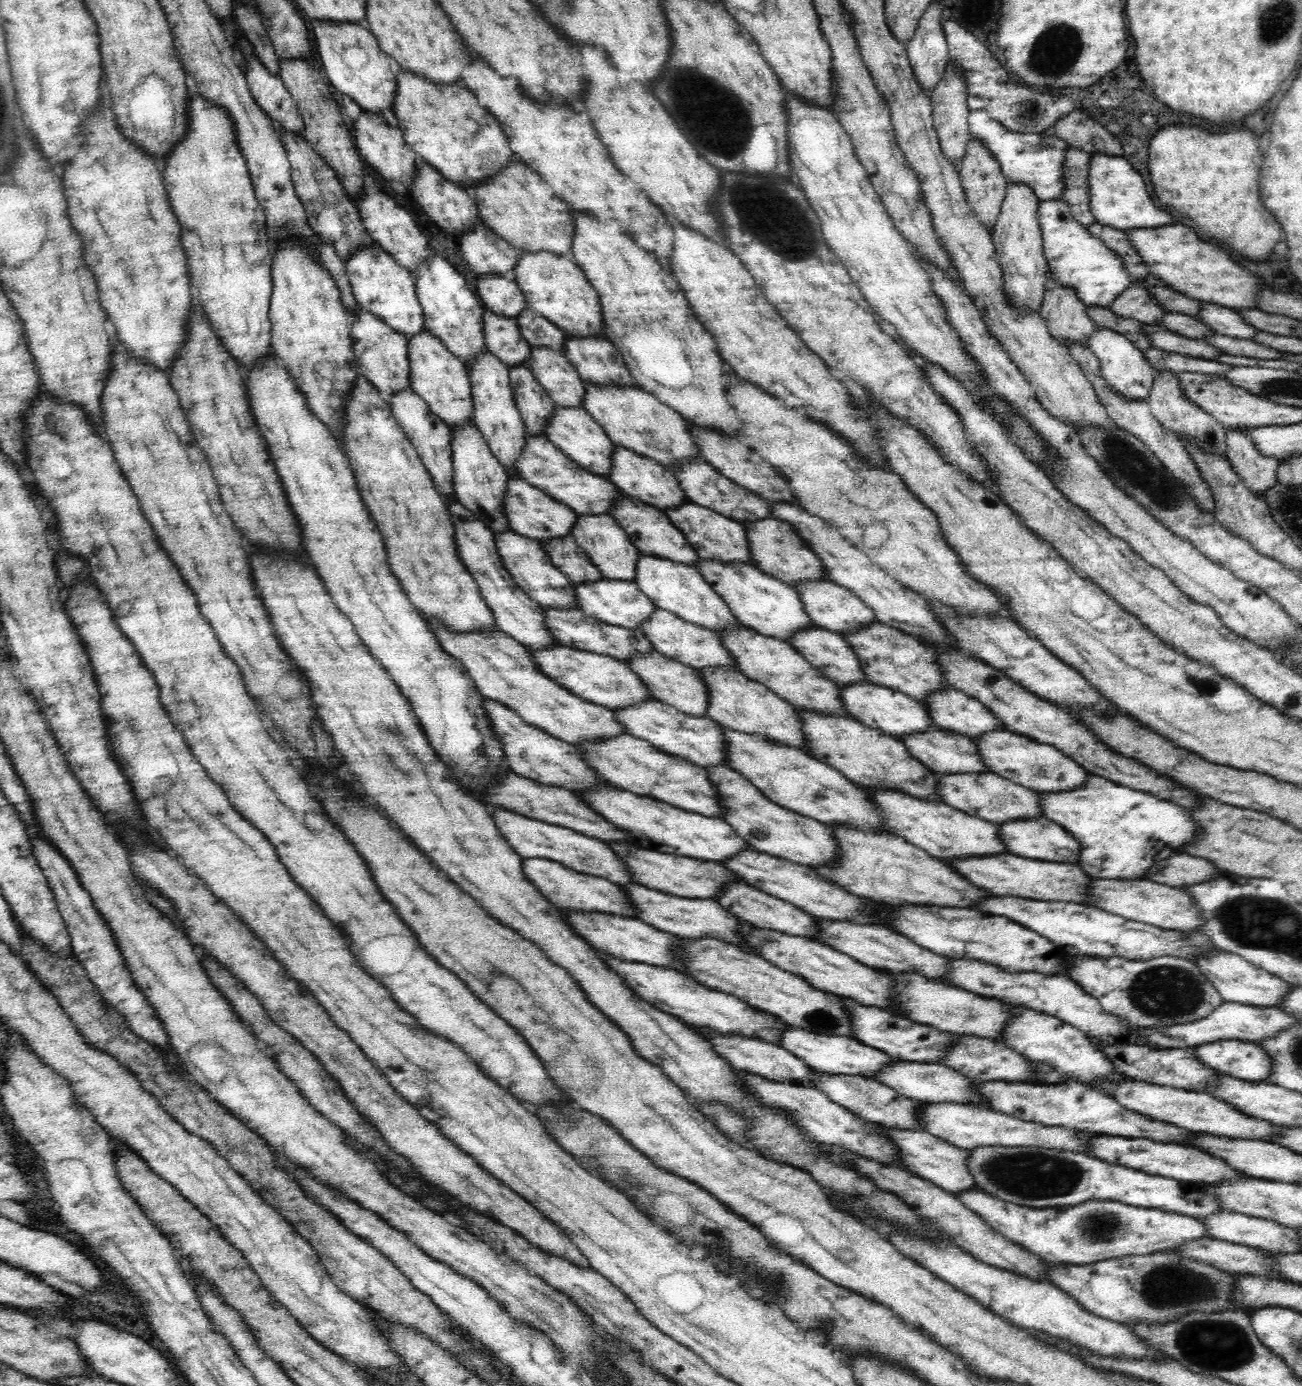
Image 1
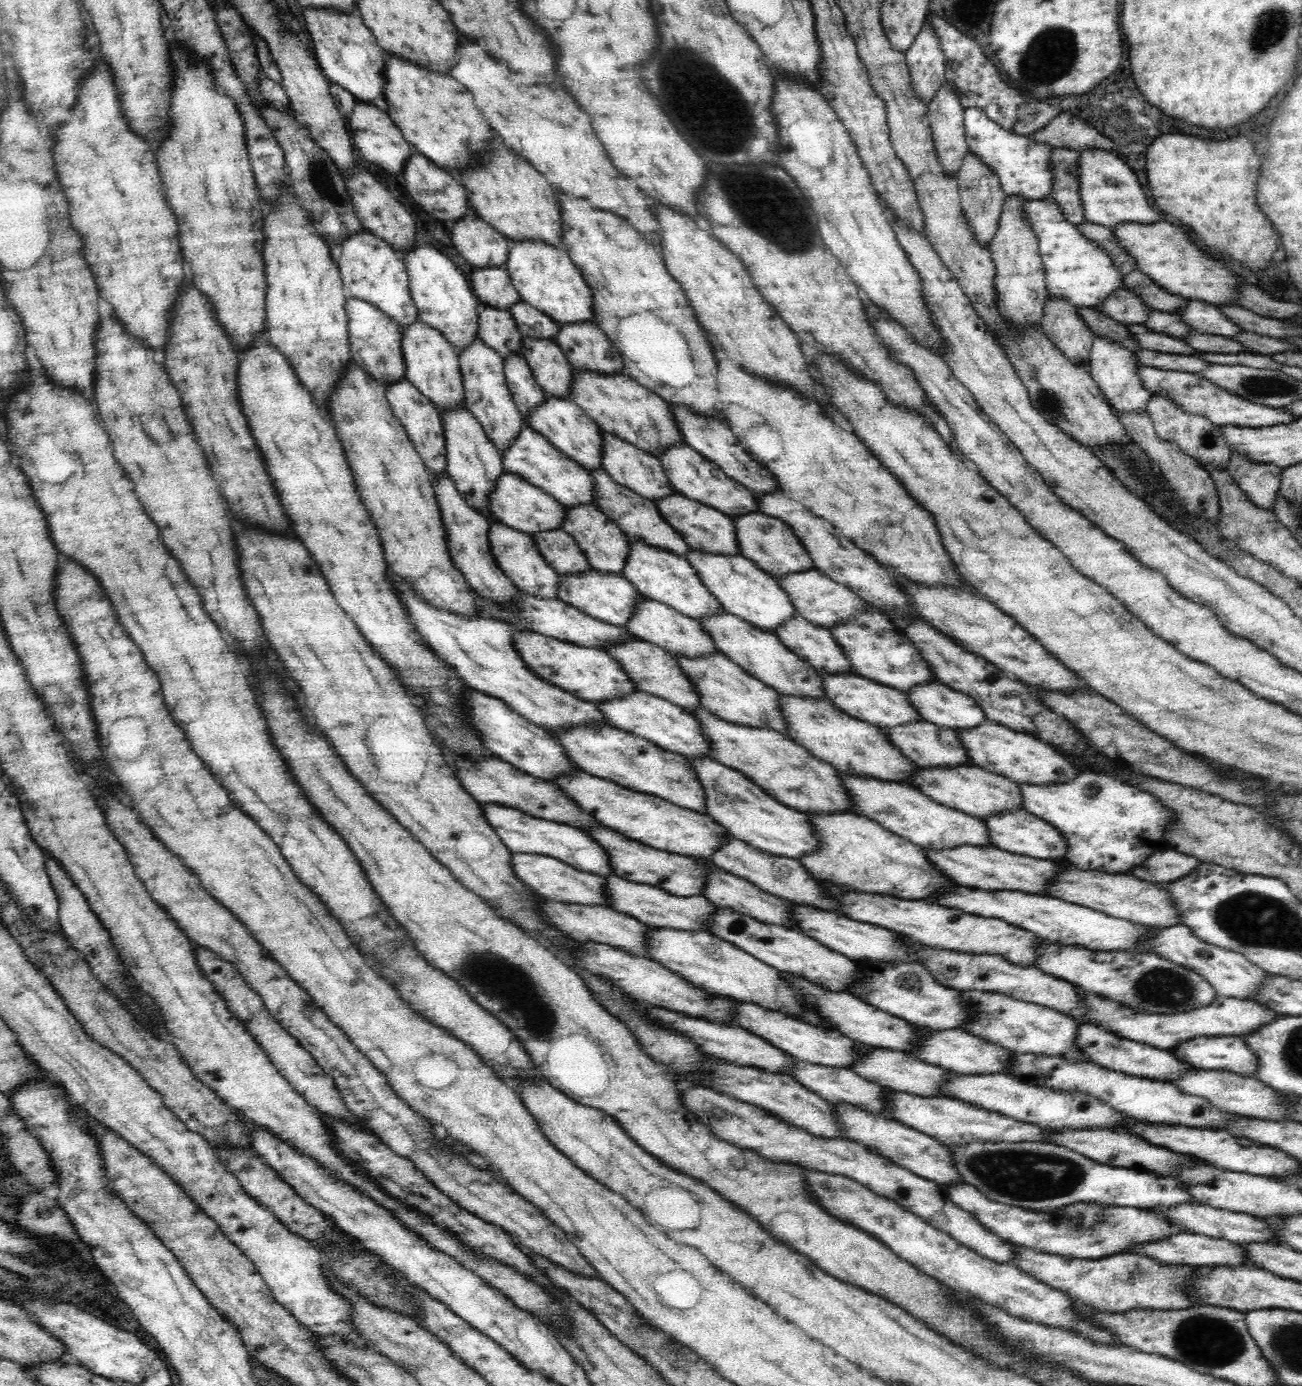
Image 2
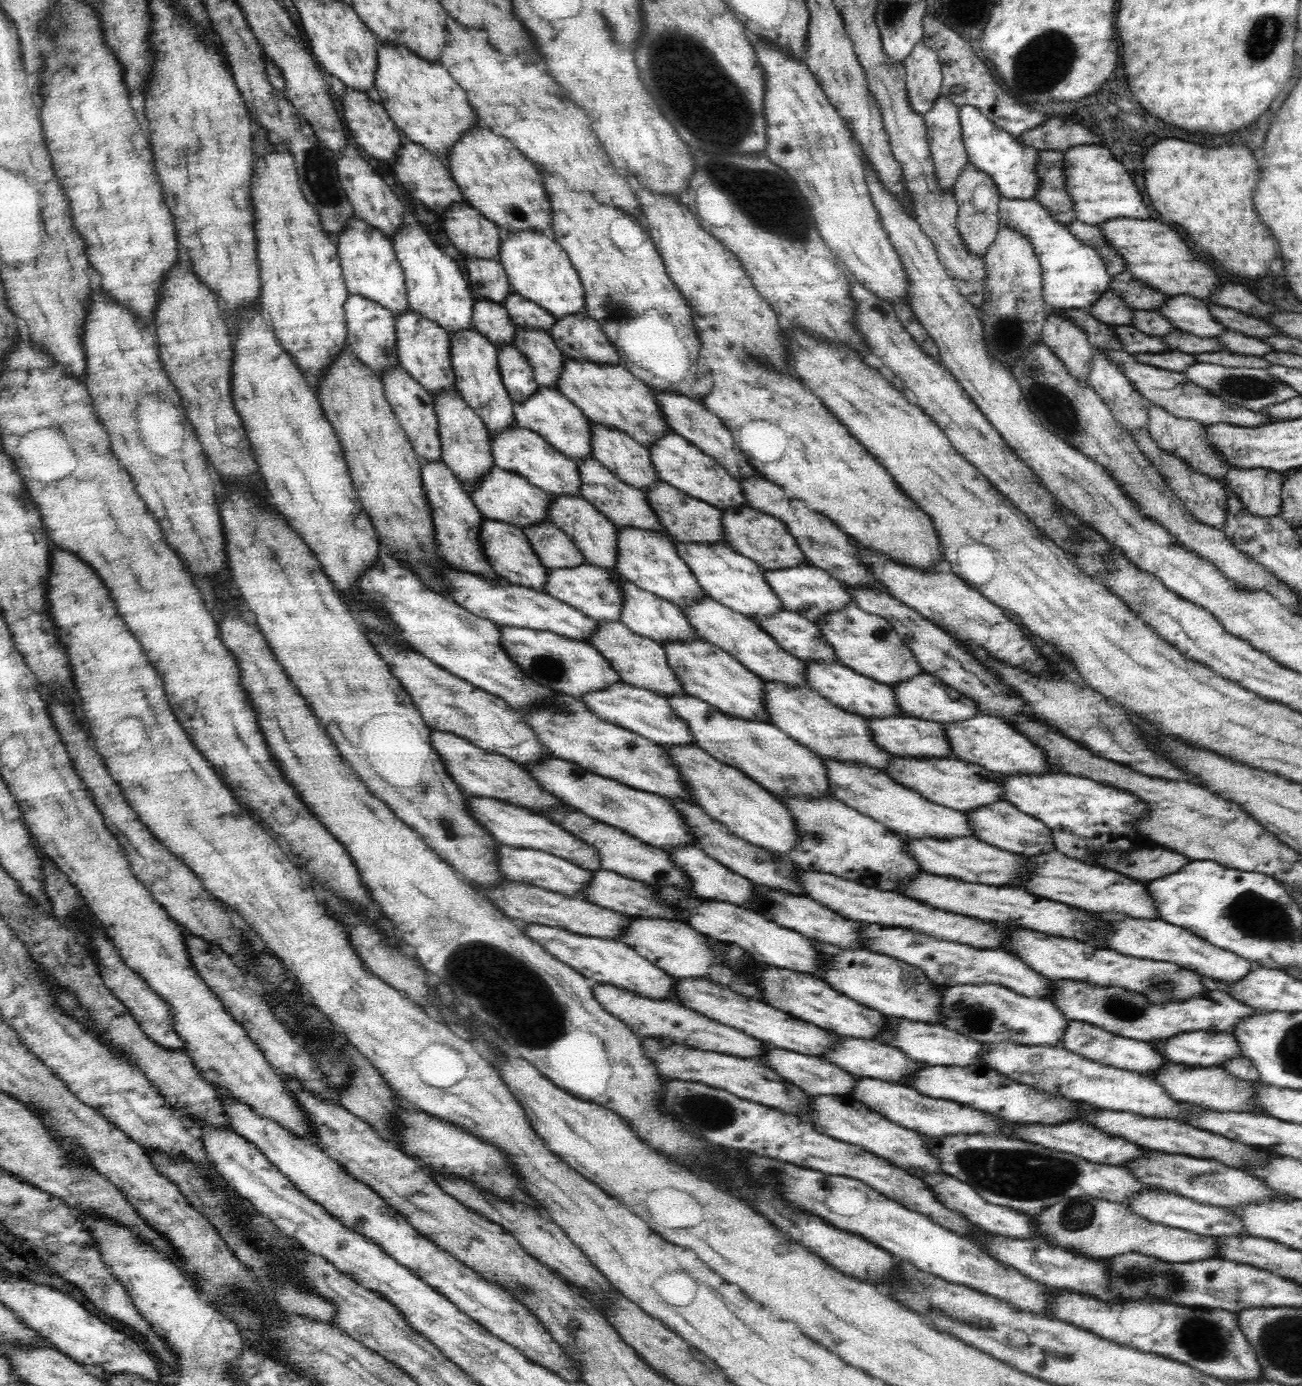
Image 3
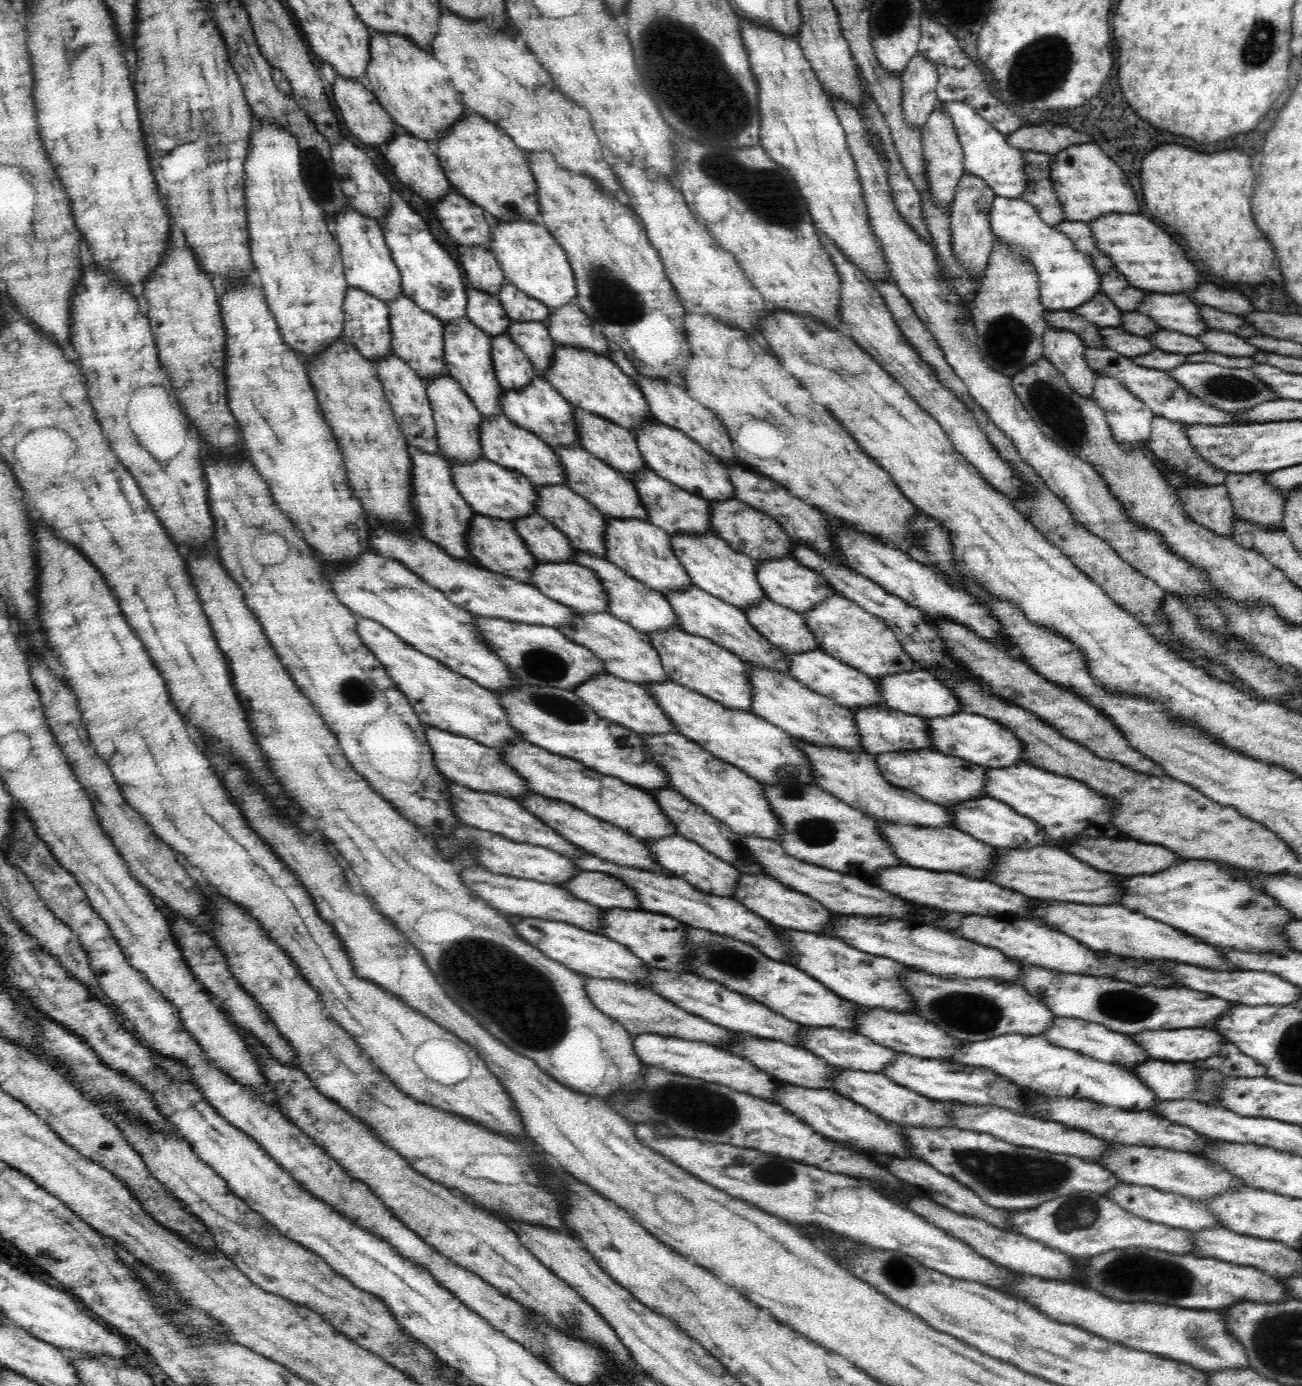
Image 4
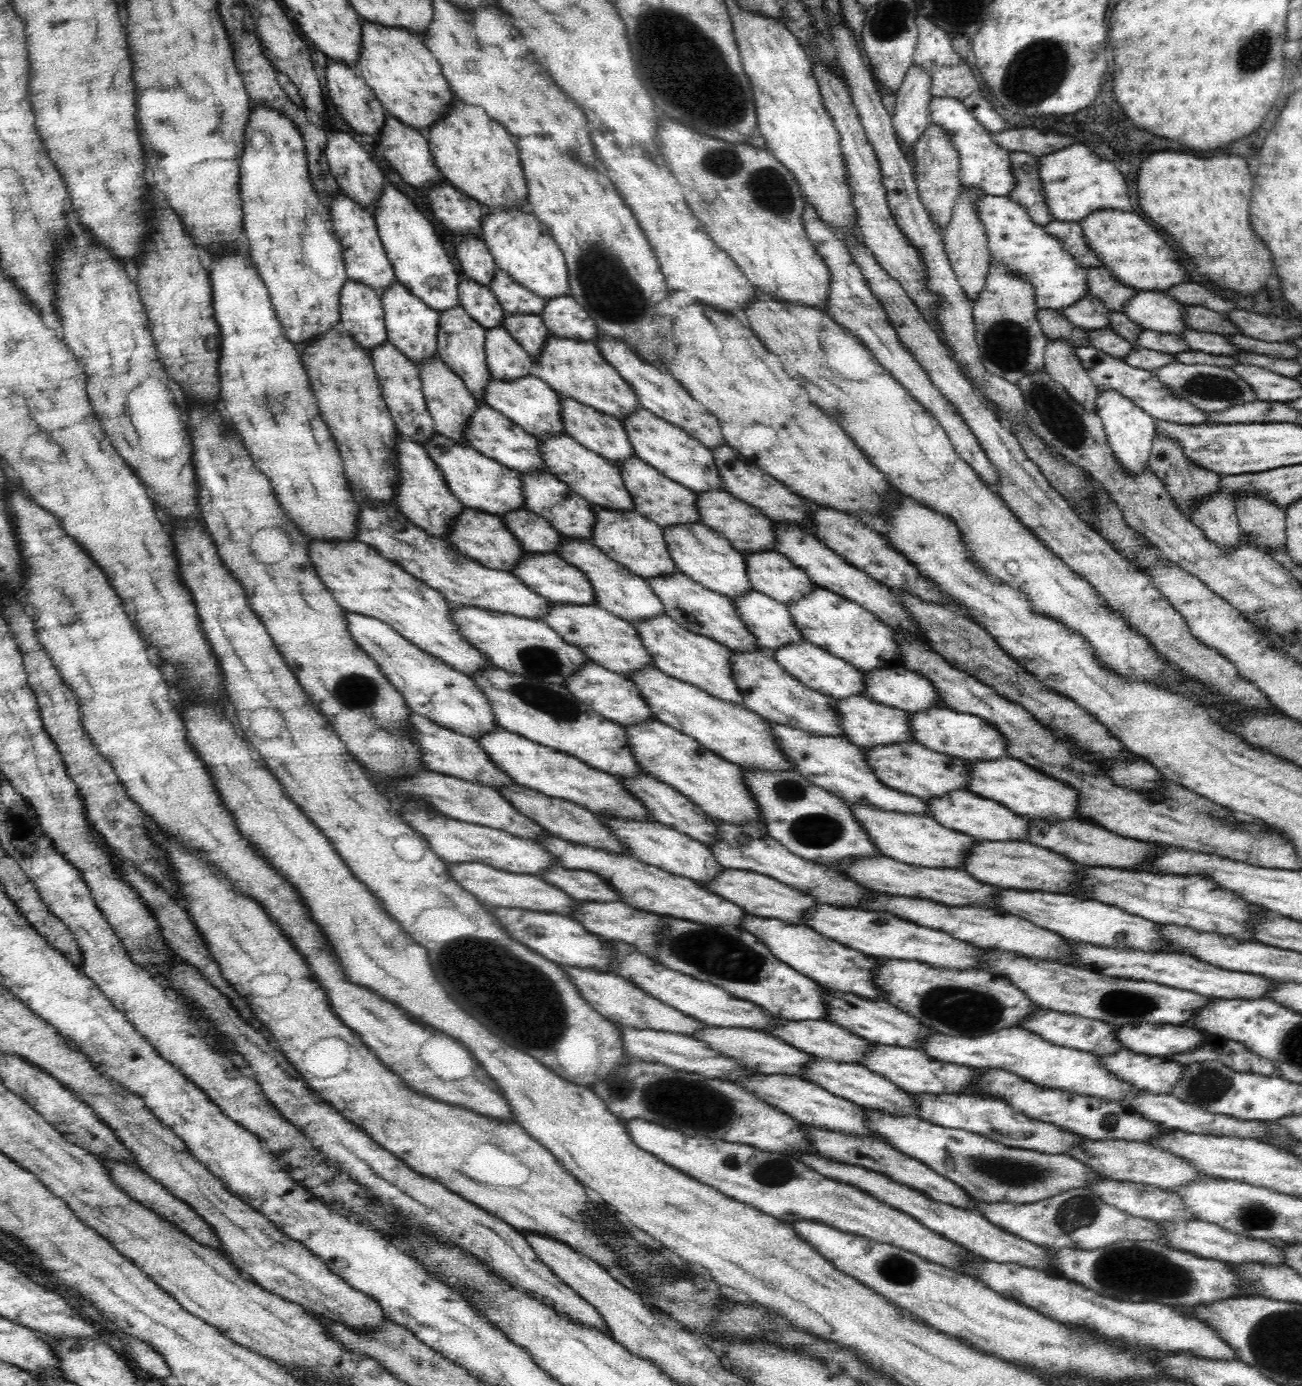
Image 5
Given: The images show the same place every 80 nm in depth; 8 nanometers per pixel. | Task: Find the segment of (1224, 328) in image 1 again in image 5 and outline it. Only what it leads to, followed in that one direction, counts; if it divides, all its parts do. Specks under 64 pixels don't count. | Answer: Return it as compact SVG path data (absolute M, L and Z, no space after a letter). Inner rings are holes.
M1138 291L1125 306L1124 313L1132 322L1156 332L1181 336L1191 328L1185 321L1185 308L1166 292Z

